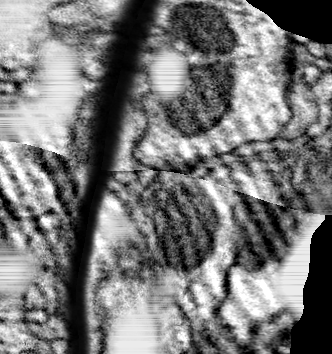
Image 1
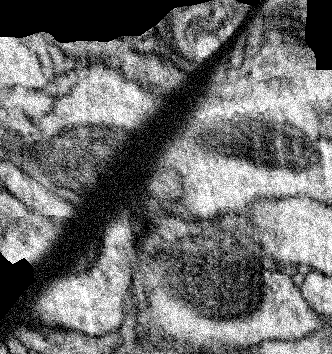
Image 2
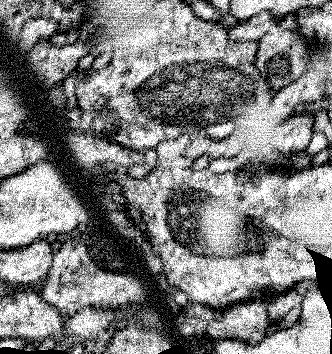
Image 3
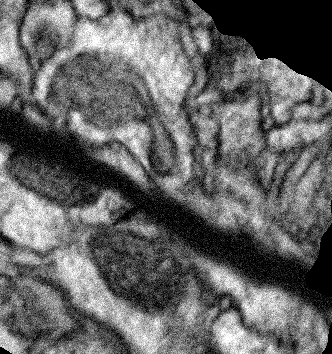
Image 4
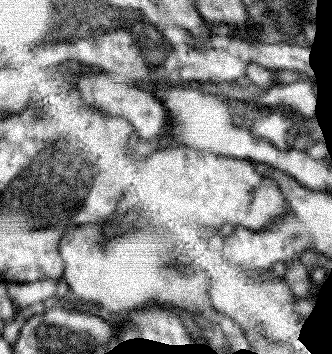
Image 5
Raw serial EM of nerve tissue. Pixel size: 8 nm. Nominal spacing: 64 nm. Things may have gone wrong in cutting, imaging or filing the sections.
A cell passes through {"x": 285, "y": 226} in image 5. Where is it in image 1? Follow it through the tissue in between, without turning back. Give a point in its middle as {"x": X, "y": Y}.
{"x": 174, "y": 335}

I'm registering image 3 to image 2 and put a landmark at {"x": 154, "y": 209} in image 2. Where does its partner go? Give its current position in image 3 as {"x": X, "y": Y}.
{"x": 124, "y": 207}

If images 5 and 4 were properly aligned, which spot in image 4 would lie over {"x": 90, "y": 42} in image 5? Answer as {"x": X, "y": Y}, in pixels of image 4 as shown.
{"x": 113, "y": 117}

